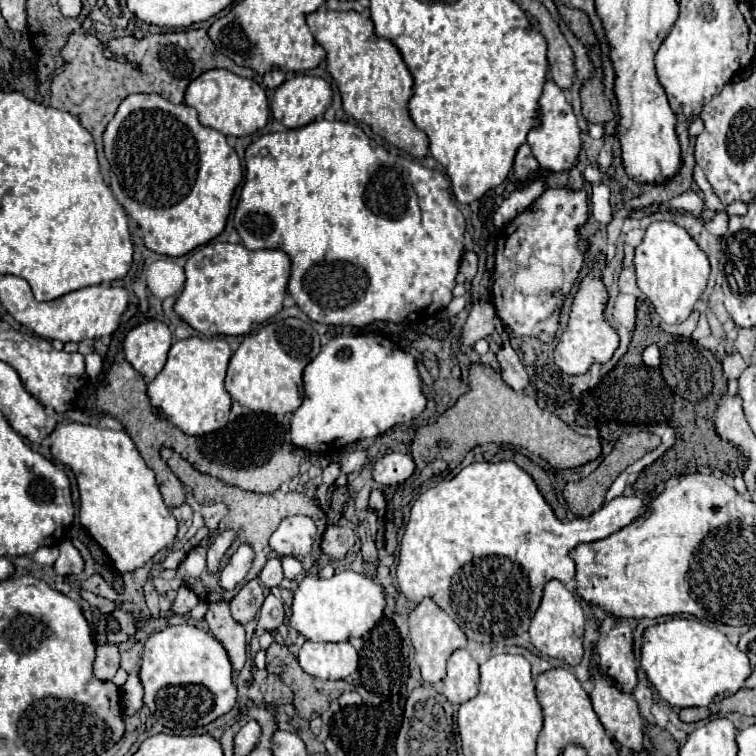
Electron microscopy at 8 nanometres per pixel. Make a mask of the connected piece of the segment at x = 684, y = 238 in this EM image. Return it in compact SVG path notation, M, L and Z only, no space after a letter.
M653 222L635 250L633 264L639 290L649 298L659 318L667 324L679 324L691 314L709 278L709 260L705 252L695 244L687 230L679 228L675 222Z

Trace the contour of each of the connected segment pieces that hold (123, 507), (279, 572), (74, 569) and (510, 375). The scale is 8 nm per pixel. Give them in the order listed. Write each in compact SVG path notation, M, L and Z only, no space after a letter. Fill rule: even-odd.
M71 422L71 424L57 424L55 430L49 434L49 438L53 458L67 464L77 478L81 494L81 508L79 508L81 526L101 544L114 568L119 572L133 572L135 568L143 566L147 560L151 560L151 556L155 556L159 550L167 548L175 540L177 520L163 504L159 486L155 484L155 474L143 464L143 458L139 456L127 432L123 430L115 432L109 428Z
M271 556L263 570L261 570L261 582L265 588L273 588L279 586L283 580L283 568L281 568L281 558L279 556Z
M65 540L61 544L61 552L59 552L59 558L53 564L53 570L59 576L69 576L69 574L77 576L77 574L83 572L83 558L81 558L79 550L69 540Z
M503 344L497 352L497 362L501 366L501 376L503 380L515 390L515 392L523 392L523 388L529 384L529 376L525 372L525 366L521 364L517 352L509 346Z

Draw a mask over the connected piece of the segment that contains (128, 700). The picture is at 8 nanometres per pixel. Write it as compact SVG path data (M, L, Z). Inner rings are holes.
M137 672L129 674L123 690L121 690L121 706L125 716L133 716L143 706L143 686L137 678Z

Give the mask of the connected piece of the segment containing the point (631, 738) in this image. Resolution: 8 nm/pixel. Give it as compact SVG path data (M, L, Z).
M593 666L595 688L591 694L593 708L613 738L627 746L631 752L643 750L643 718L639 714L637 702L631 694L623 694L613 686L613 682Z

